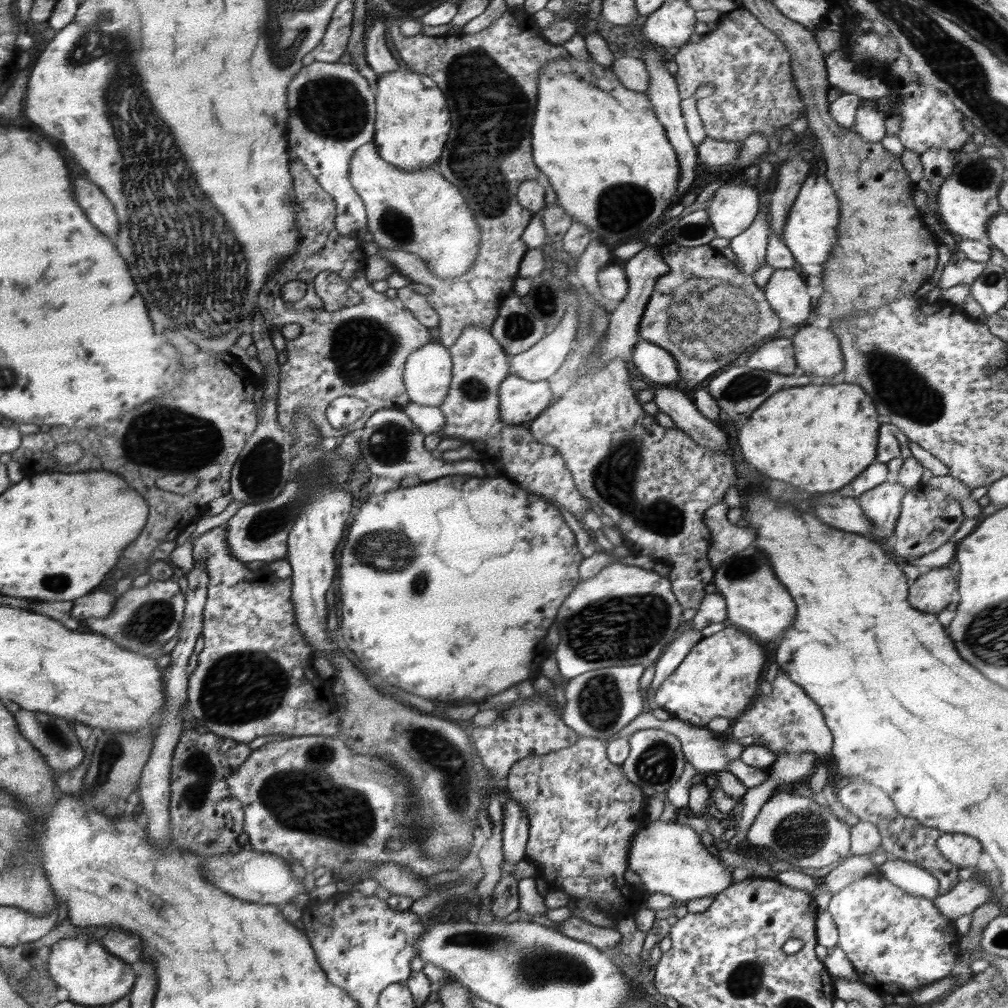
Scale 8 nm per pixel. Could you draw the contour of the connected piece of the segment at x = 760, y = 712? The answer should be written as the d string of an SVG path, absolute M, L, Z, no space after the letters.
M784 672L776 675L772 693L764 695L759 692L747 709L734 720L728 732L735 740L755 736L755 745L770 747L770 751L774 751L778 757L806 751L820 760L830 755L833 746L833 736L820 707Z

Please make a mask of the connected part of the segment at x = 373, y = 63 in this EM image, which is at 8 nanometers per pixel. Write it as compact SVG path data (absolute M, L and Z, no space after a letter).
M376 16L373 18L373 23L367 28L367 35L365 36L367 63L379 75L401 68L386 45L384 32L386 32L384 23Z

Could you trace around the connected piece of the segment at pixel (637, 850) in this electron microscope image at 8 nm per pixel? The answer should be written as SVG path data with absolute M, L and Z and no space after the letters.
M662 820L650 821L644 828L638 830L633 836L629 855L627 858L627 869L634 870L643 880L646 894L664 894L675 900L682 900L684 904L689 900L701 899L704 896L716 896L732 886L733 869L721 863L721 858L710 854L700 841L700 835L691 827L682 822L666 822Z

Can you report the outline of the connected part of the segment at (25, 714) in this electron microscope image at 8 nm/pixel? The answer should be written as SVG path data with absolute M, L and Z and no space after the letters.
M20 709L14 716L27 737L46 755L55 771L68 771L81 764L85 751L75 735L72 722L46 712Z

